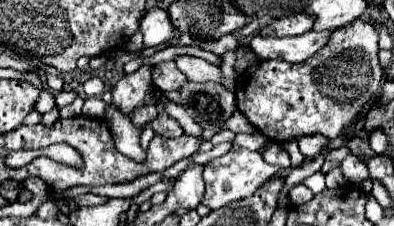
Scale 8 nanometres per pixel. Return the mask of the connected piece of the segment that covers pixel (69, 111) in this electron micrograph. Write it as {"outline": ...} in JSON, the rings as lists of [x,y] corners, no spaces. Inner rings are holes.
{"outline":[[[77,97],[73,103],[61,107],[59,113],[61,113],[61,117],[77,117],[77,115],[81,115],[81,107],[83,107],[83,99]]]}

